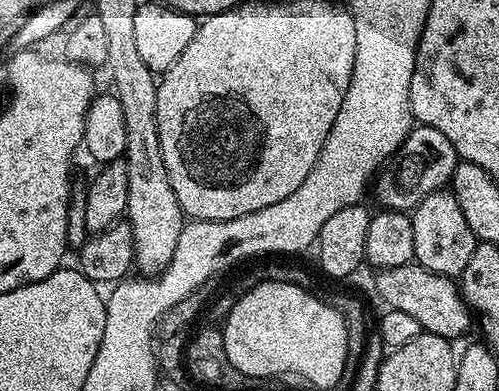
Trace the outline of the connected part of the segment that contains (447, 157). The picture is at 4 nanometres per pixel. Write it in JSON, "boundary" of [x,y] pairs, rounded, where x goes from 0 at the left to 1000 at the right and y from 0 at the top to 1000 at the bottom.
{"boundary":[[[846,320],[826,322],[806,376],[782,412],[768,419],[747,468],[747,499],[762,509],[780,540],[830,540],[836,522],[872,488],[886,488],[908,453],[908,432],[922,417],[900,350],[876,340],[876,330]]]}

